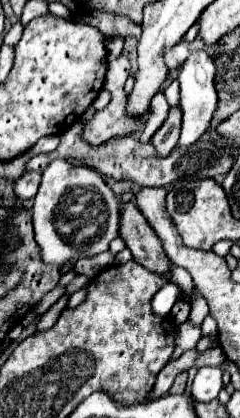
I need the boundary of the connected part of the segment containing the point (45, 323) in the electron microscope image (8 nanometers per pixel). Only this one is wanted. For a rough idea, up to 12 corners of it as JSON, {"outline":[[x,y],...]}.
{"outline":[[62,295],[38,323],[38,331],[50,329],[64,307],[68,297]]}

